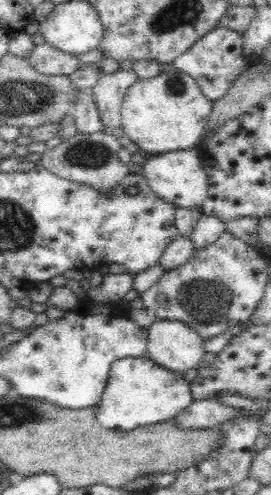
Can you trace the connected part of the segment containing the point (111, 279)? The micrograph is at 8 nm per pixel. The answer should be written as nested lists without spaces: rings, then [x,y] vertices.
[[[104,274],[99,285],[92,285],[86,293],[86,301],[94,303],[115,304],[132,290],[132,274]]]

